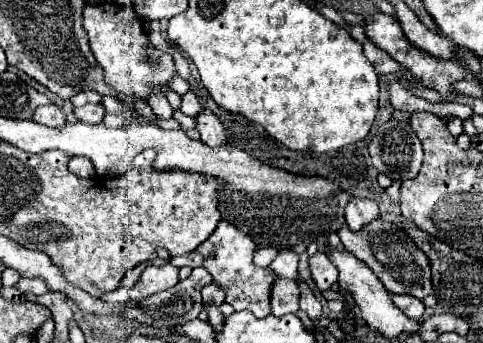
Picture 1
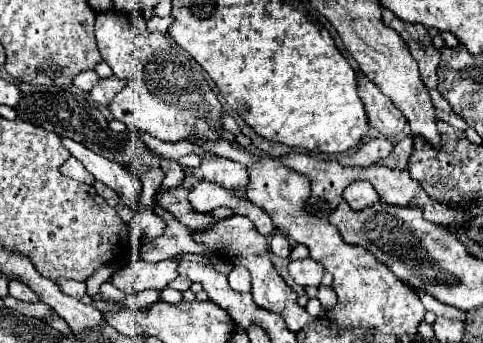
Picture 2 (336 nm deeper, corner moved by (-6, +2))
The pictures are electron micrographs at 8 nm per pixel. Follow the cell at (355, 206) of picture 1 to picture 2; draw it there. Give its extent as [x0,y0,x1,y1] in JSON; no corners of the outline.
[345,181,379,211]

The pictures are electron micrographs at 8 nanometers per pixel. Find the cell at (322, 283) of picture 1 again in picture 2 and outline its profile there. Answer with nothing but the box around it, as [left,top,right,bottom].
[289,257,325,287]

